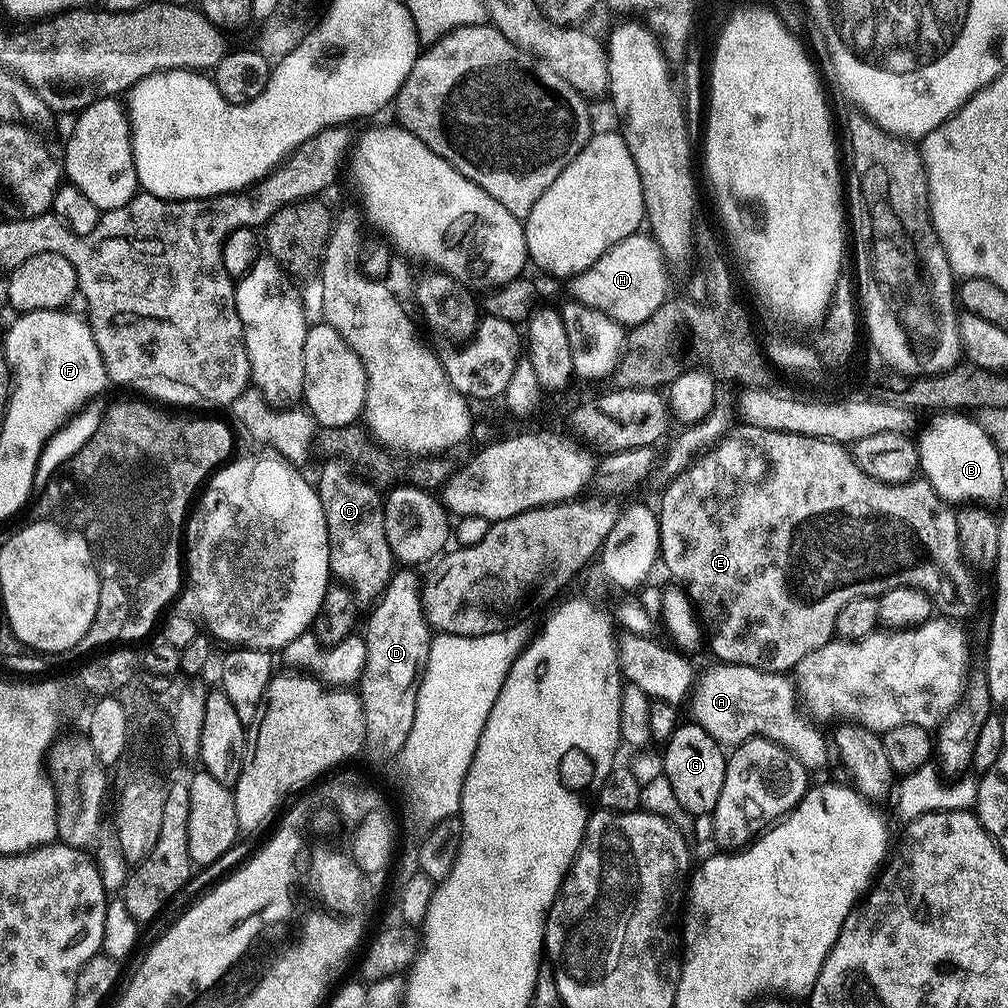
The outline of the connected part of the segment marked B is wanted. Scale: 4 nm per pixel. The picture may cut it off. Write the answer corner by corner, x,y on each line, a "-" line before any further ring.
944,410
932,420
932,425
918,436
920,450
919,471
923,479
932,483
941,498
949,502
992,502
1004,492
1004,464
1002,453
987,436
979,419
956,410

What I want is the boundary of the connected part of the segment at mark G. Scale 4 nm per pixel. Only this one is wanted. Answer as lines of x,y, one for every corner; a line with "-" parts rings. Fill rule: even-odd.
695,722
681,723
672,731
672,737
663,745
664,777
669,780
673,790
673,796
681,809
685,808
692,818
698,816
711,816
718,806
718,794
720,783
726,778
726,766
728,765
725,751
716,743
716,740
705,728

